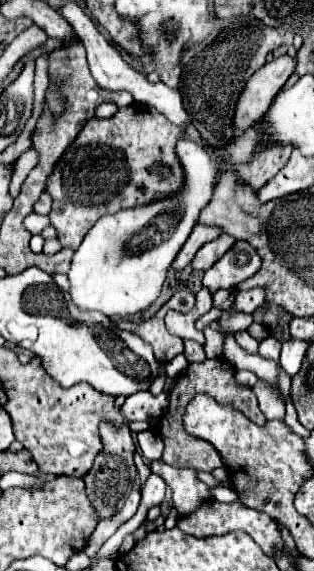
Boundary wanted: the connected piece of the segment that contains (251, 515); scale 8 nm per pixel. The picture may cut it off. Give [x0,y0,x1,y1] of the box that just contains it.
[177,501,283,555]

